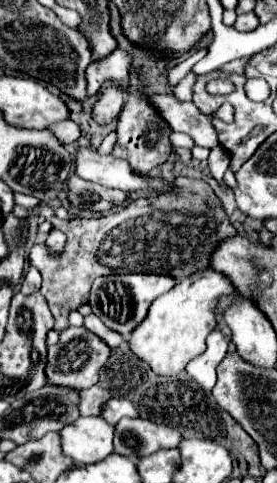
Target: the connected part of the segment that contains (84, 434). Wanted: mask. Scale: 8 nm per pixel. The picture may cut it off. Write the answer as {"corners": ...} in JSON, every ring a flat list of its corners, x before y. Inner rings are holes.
{"corners":[[79,417,59,431,61,451,77,465,99,463,113,453,113,429,103,417]]}

